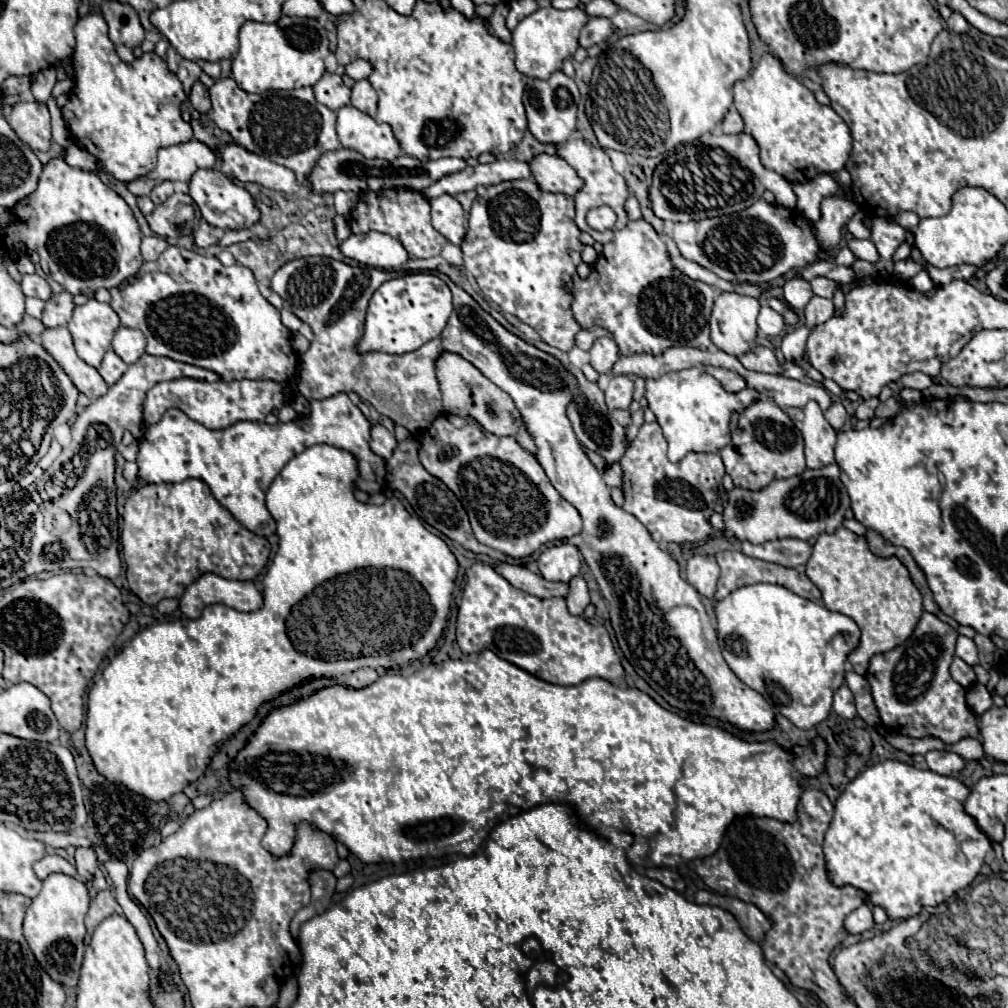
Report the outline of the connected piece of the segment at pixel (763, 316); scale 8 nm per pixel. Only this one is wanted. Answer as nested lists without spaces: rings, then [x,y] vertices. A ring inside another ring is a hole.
[[[764,304],[758,314],[758,328],[768,336],[778,336],[784,330],[784,318],[776,310],[772,310],[768,304]]]

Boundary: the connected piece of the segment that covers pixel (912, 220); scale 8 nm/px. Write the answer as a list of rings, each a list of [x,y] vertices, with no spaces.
[[[900,212],[894,216],[894,220],[902,226],[902,228],[916,228],[916,224],[920,222],[916,212]]]

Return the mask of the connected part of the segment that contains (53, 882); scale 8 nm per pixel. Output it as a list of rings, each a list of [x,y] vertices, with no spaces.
[[[56,872],[44,880],[40,894],[32,900],[32,906],[28,908],[24,918],[24,936],[36,960],[40,960],[42,968],[54,980],[60,980],[60,984],[64,986],[76,986],[78,982],[80,964],[86,948],[84,916],[88,912],[88,904],[90,904],[90,892],[86,884],[74,876]]]

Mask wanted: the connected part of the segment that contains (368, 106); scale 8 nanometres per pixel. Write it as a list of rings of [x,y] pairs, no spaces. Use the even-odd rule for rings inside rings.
[[[368,80],[356,82],[352,88],[352,106],[374,118],[376,116],[376,104],[378,104],[378,96],[376,96],[376,90],[372,88],[372,84]]]

